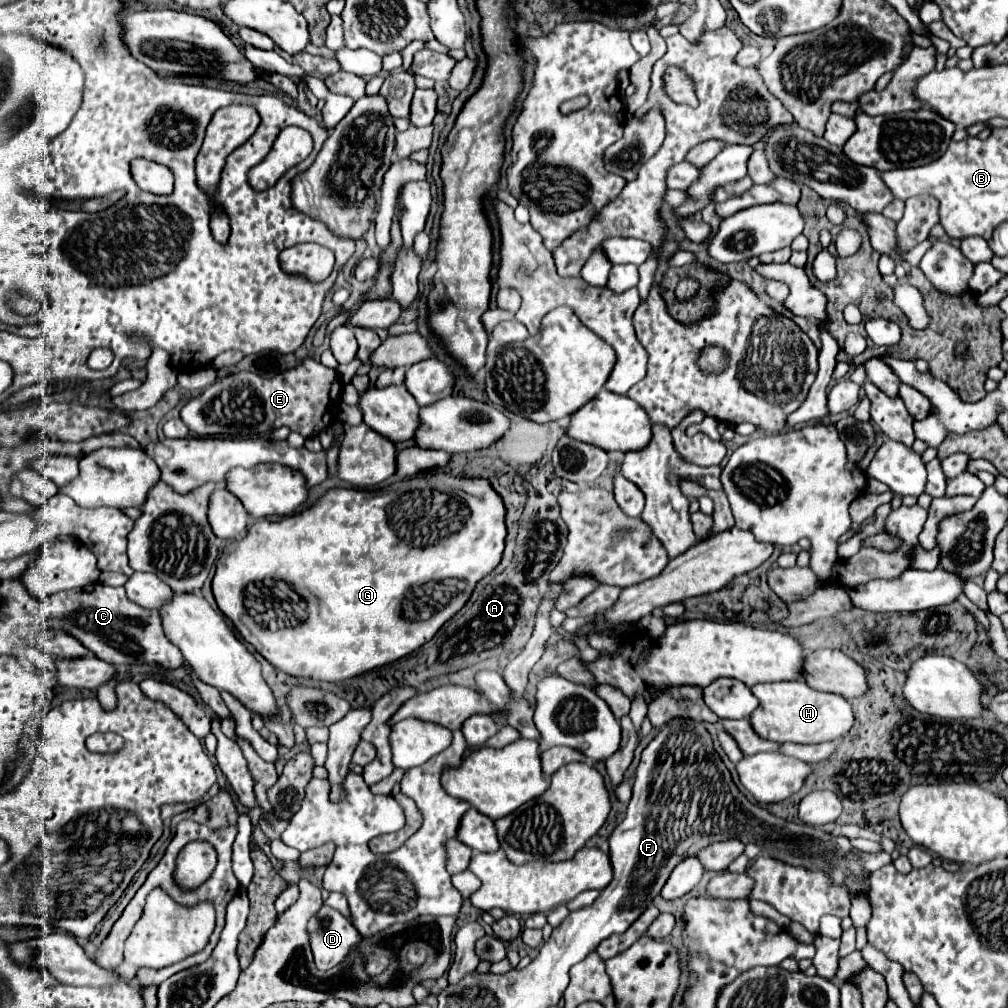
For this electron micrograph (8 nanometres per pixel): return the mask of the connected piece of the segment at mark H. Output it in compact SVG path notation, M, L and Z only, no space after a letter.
M804 680L796 682L770 682L752 686L760 706L752 712L750 724L758 736L772 742L796 742L796 744L818 744L842 738L854 724L852 706L846 698L830 692L810 688Z

